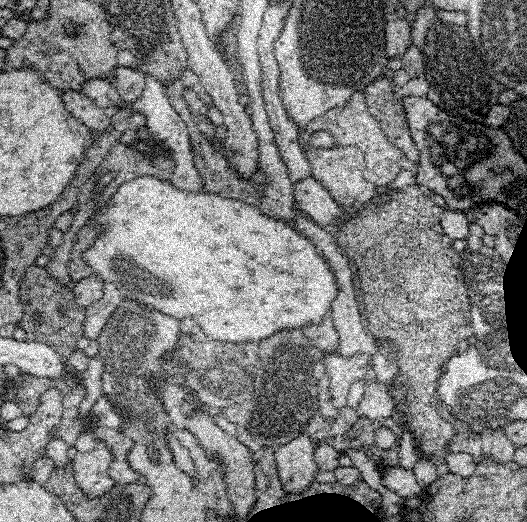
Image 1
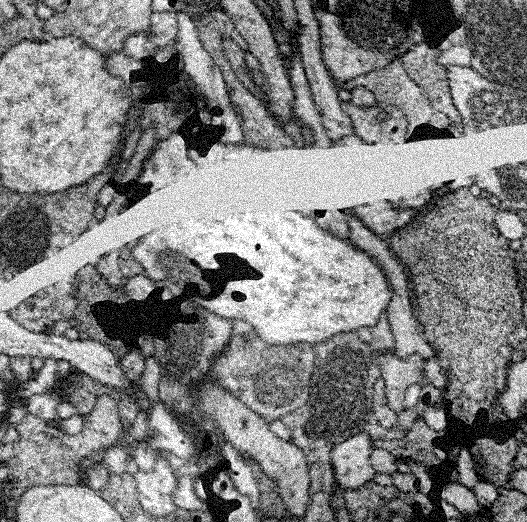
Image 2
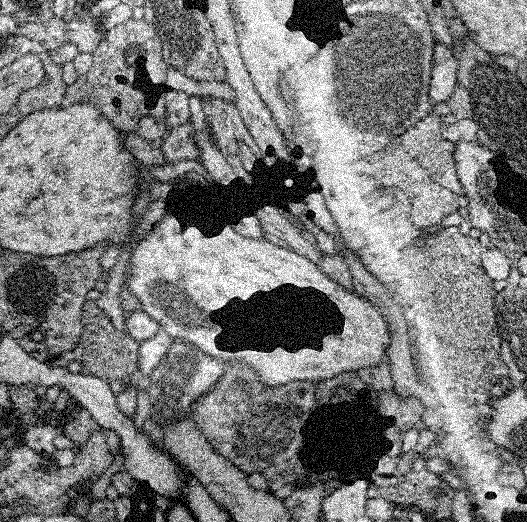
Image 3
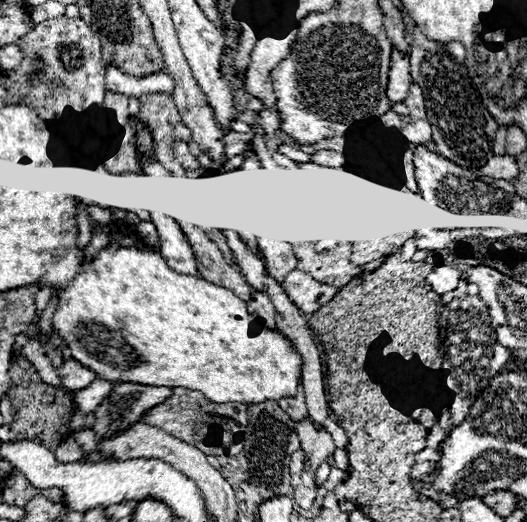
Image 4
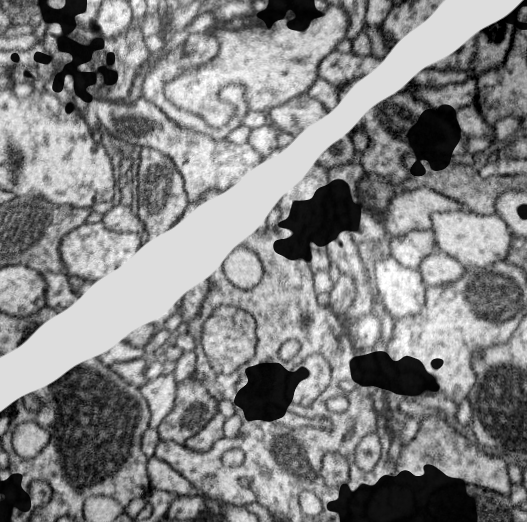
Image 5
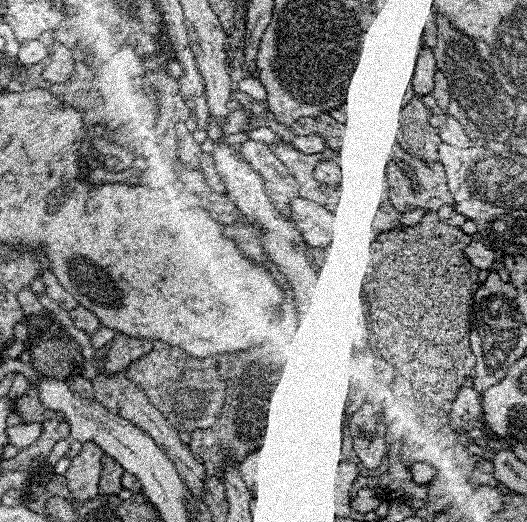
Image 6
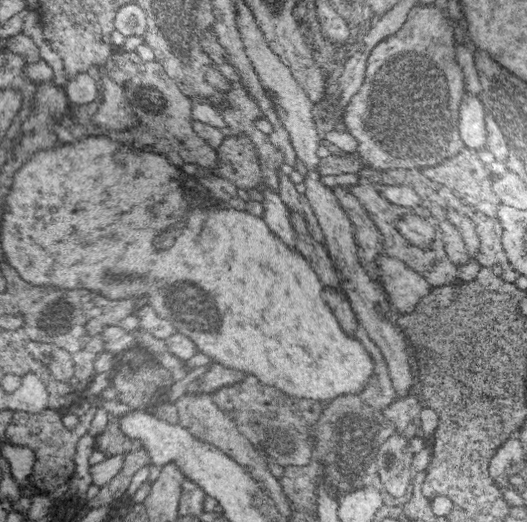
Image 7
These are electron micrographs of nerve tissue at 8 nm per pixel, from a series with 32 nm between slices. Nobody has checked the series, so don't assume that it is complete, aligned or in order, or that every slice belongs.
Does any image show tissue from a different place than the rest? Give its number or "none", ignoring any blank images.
5

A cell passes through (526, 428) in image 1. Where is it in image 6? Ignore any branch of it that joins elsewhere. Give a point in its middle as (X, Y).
(526, 452)

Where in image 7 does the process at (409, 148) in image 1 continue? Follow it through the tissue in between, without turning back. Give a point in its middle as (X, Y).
(468, 179)

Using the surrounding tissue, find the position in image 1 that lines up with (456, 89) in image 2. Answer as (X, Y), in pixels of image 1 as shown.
(415, 122)

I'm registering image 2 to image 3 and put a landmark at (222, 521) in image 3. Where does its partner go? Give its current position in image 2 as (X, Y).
(250, 473)

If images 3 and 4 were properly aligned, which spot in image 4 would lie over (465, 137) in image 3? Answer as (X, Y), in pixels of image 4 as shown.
(420, 138)

